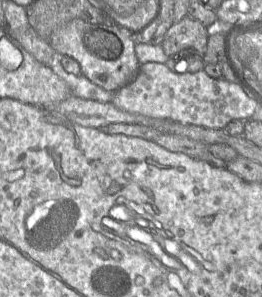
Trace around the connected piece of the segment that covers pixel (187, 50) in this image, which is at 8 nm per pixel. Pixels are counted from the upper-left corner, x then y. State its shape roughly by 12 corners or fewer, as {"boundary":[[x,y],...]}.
{"boundary":[[186,16],[161,45],[169,57],[203,59],[211,30]]}

